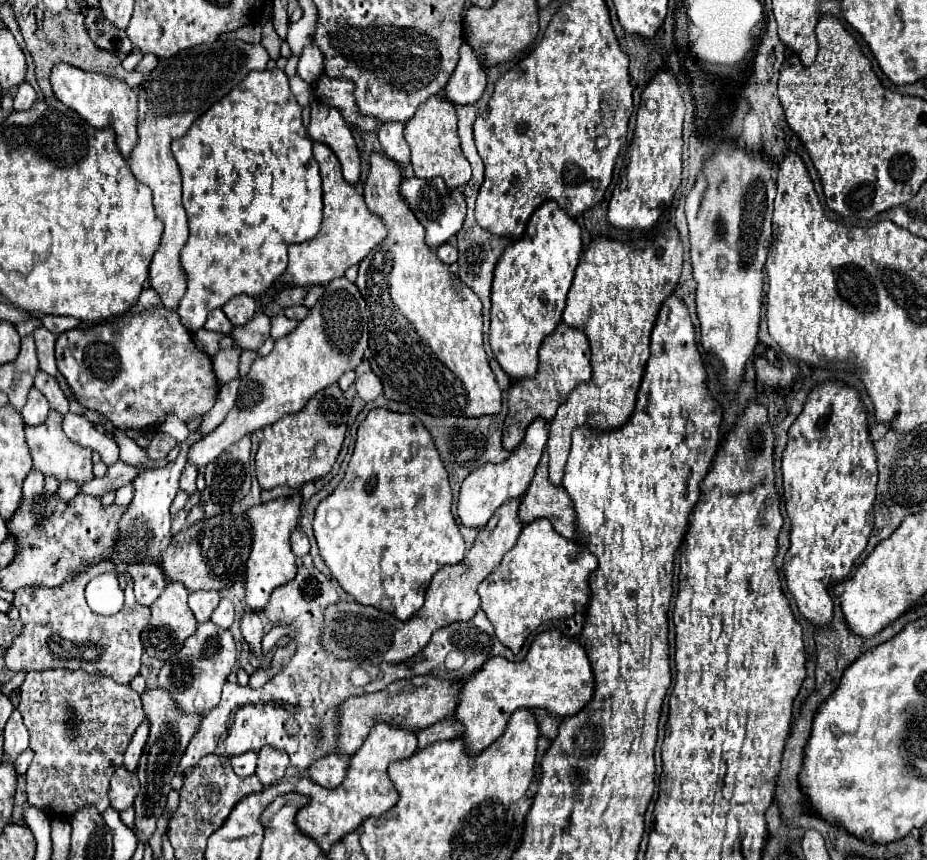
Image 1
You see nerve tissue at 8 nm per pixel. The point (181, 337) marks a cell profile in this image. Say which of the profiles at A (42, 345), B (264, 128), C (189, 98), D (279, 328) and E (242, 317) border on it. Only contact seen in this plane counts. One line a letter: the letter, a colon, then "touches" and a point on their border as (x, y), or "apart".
A: touches (55, 357)
B: touches (181, 322)
C: touches (168, 308)
D: apart
E: apart

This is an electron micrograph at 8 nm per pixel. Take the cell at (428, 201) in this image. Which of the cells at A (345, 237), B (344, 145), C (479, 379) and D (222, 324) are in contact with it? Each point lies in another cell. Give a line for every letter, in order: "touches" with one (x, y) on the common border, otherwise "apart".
A: apart
B: apart
C: touches (414, 214)
D: apart

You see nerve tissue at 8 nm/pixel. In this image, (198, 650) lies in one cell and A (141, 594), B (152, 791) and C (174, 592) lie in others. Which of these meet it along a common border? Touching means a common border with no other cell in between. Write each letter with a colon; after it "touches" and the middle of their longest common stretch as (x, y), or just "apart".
A: apart
B: touches (175, 704)
C: touches (183, 643)

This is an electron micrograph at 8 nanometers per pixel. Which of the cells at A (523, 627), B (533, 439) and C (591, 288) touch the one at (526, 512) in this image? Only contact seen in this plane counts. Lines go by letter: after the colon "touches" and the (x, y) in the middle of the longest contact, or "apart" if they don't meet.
A: touches (552, 526)
B: touches (534, 474)
C: touches (548, 472)

